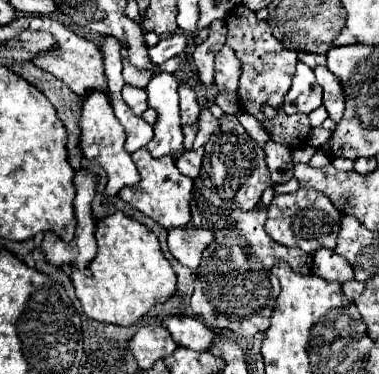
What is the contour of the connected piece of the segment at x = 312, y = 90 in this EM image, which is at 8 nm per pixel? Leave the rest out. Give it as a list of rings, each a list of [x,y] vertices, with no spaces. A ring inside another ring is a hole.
[[[299,61],[283,109],[287,113],[295,113],[295,111],[313,111],[319,105],[321,105],[321,89],[319,83],[315,81],[315,73],[311,67]]]

